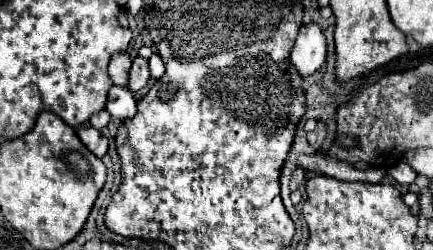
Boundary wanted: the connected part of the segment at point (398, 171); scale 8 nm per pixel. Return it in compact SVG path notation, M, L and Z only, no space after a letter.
M397 163L397 165L393 165L393 167L389 169L389 175L391 175L395 181L403 183L403 185L411 185L411 183L415 181L415 177L417 177L417 173L415 173L407 163Z

